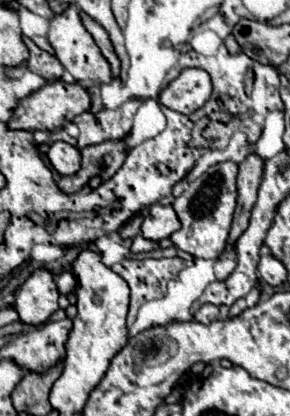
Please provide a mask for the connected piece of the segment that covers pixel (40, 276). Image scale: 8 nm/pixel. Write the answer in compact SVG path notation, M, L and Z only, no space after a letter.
M46 268L34 270L20 286L16 296L16 312L26 324L44 324L54 310L58 310L58 286L54 274Z

